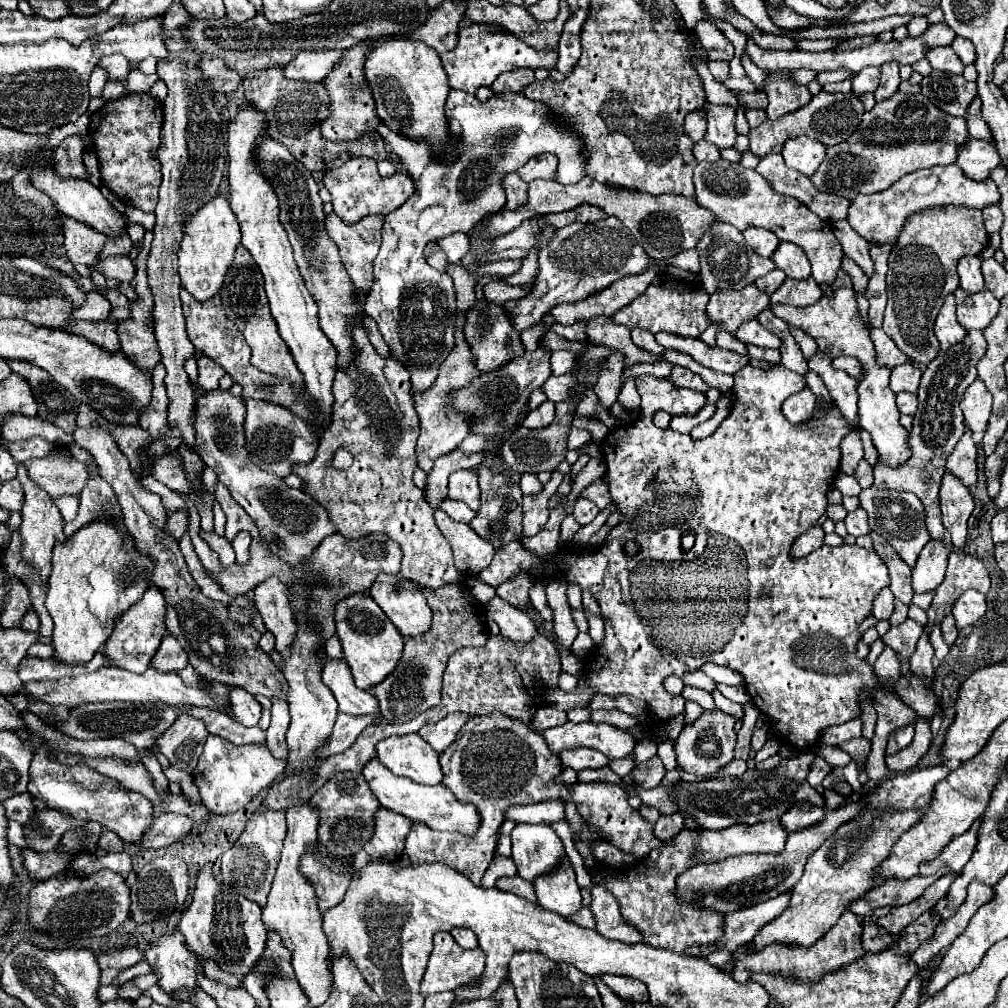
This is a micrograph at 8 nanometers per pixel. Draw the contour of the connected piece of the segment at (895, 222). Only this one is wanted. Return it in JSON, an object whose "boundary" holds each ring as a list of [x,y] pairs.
{"boundary":[[[956,164],[950,166],[934,166],[926,170],[916,170],[912,174],[906,174],[898,182],[894,182],[888,190],[878,194],[858,194],[848,210],[848,222],[850,226],[868,242],[882,244],[888,240],[896,240],[902,232],[902,224],[908,216],[914,212],[920,212],[924,208],[932,206],[948,206],[948,204],[960,204],[966,208],[986,208],[992,204],[998,204],[1000,192],[996,184],[988,178],[984,182],[970,180],[962,170],[956,168]]]}

